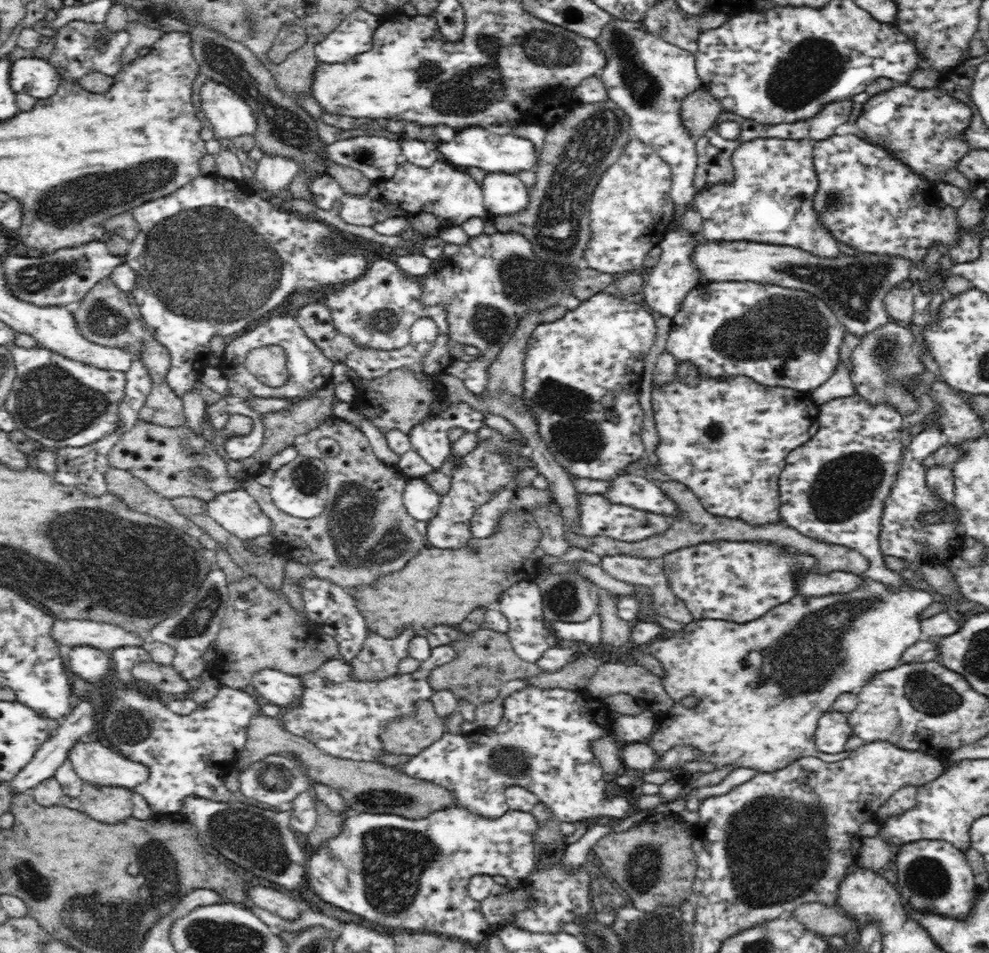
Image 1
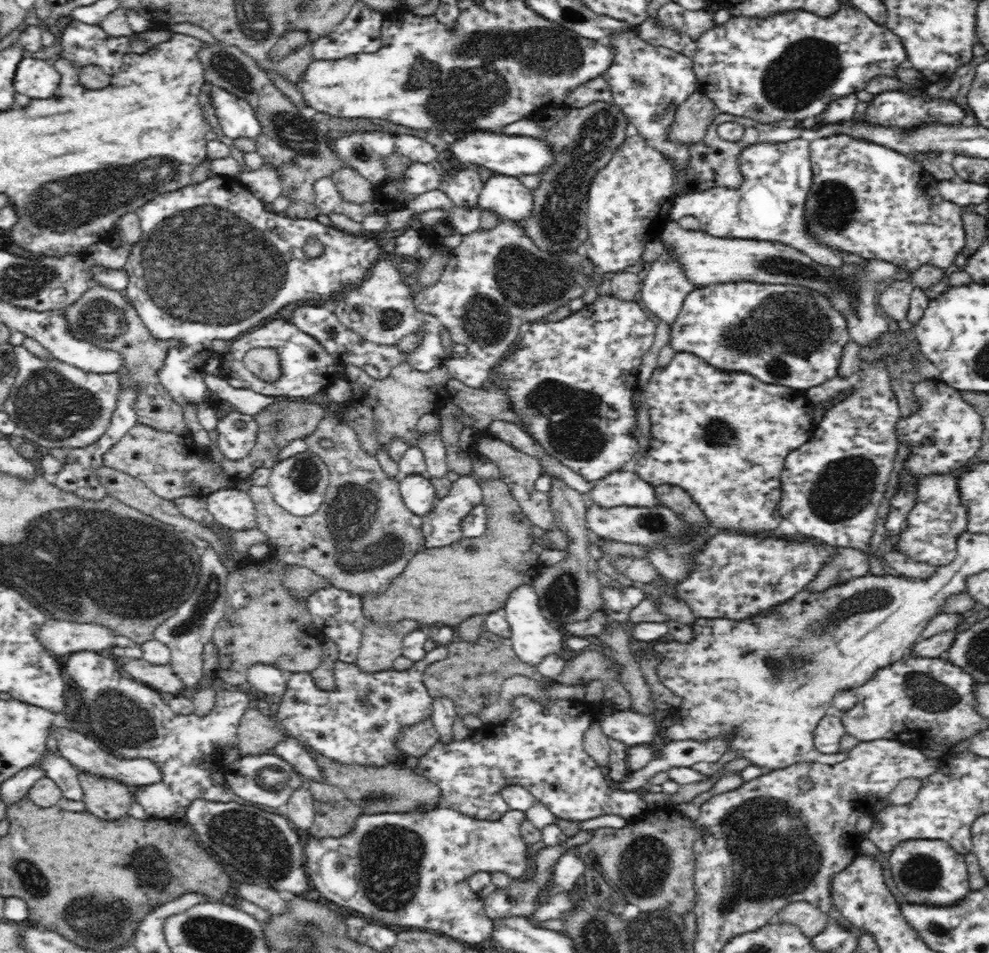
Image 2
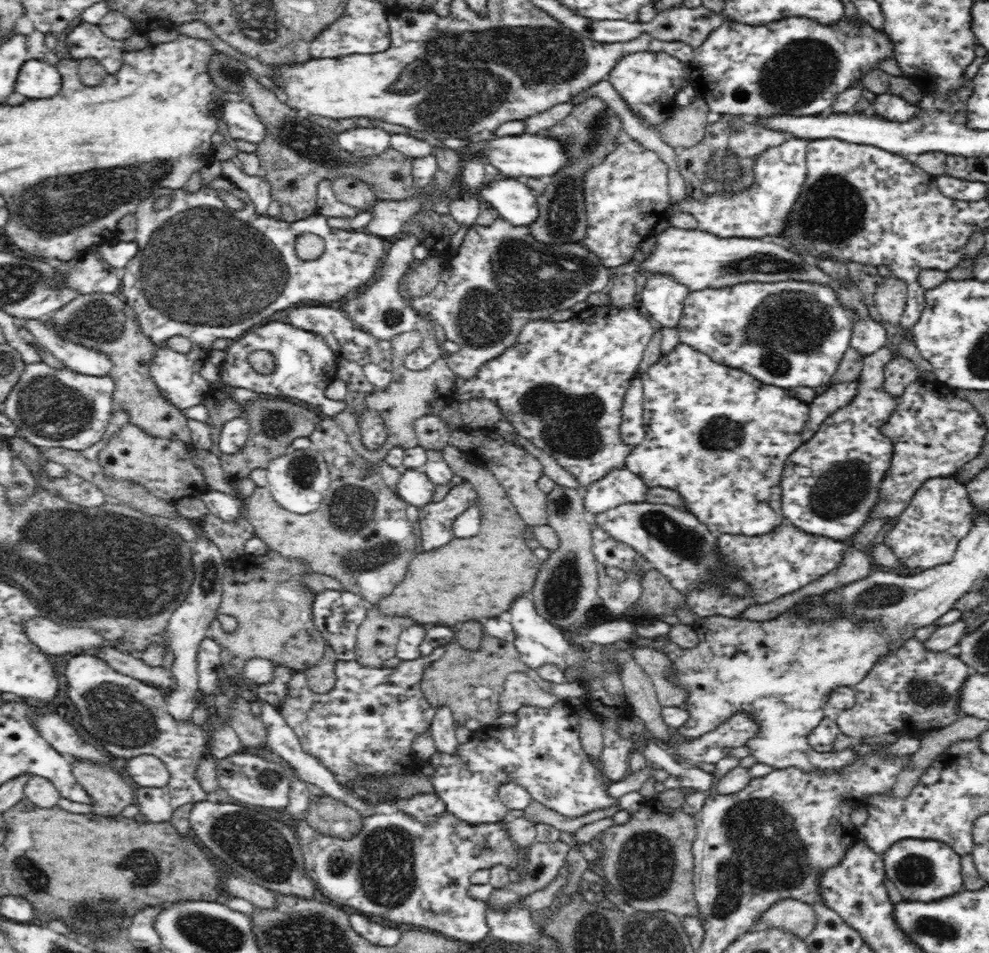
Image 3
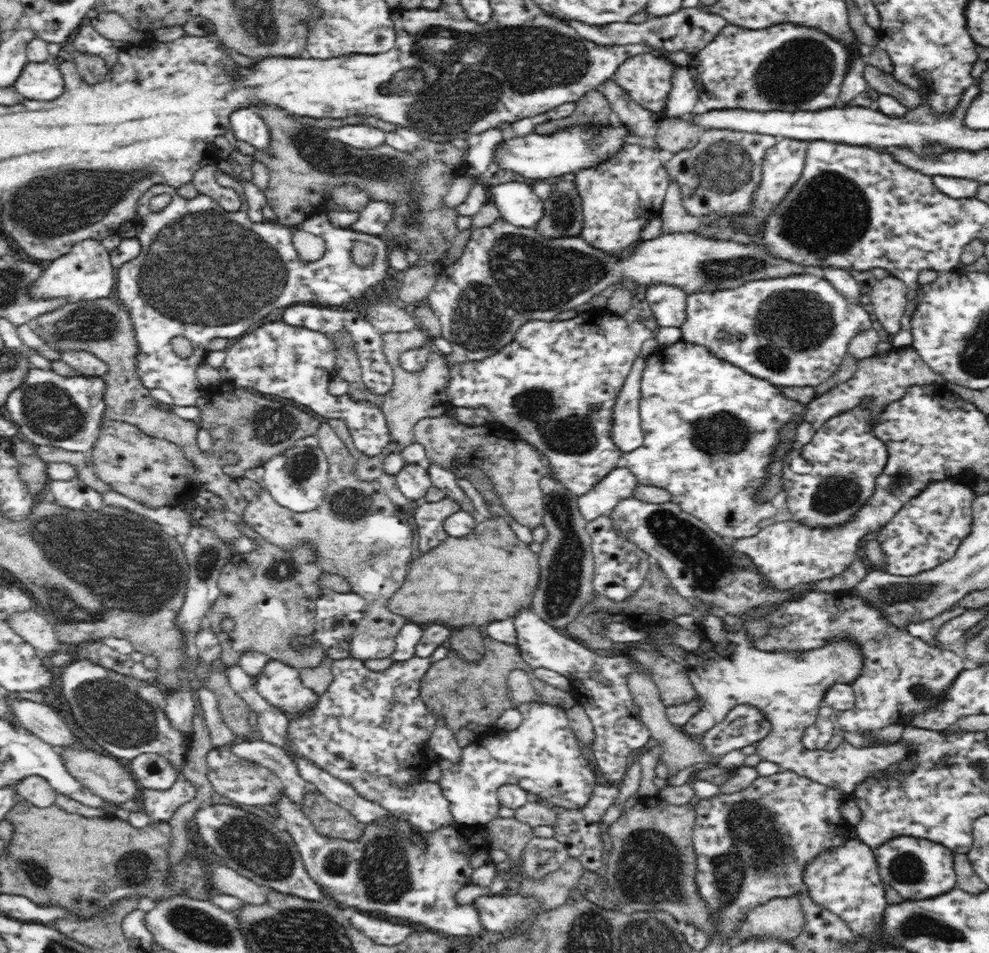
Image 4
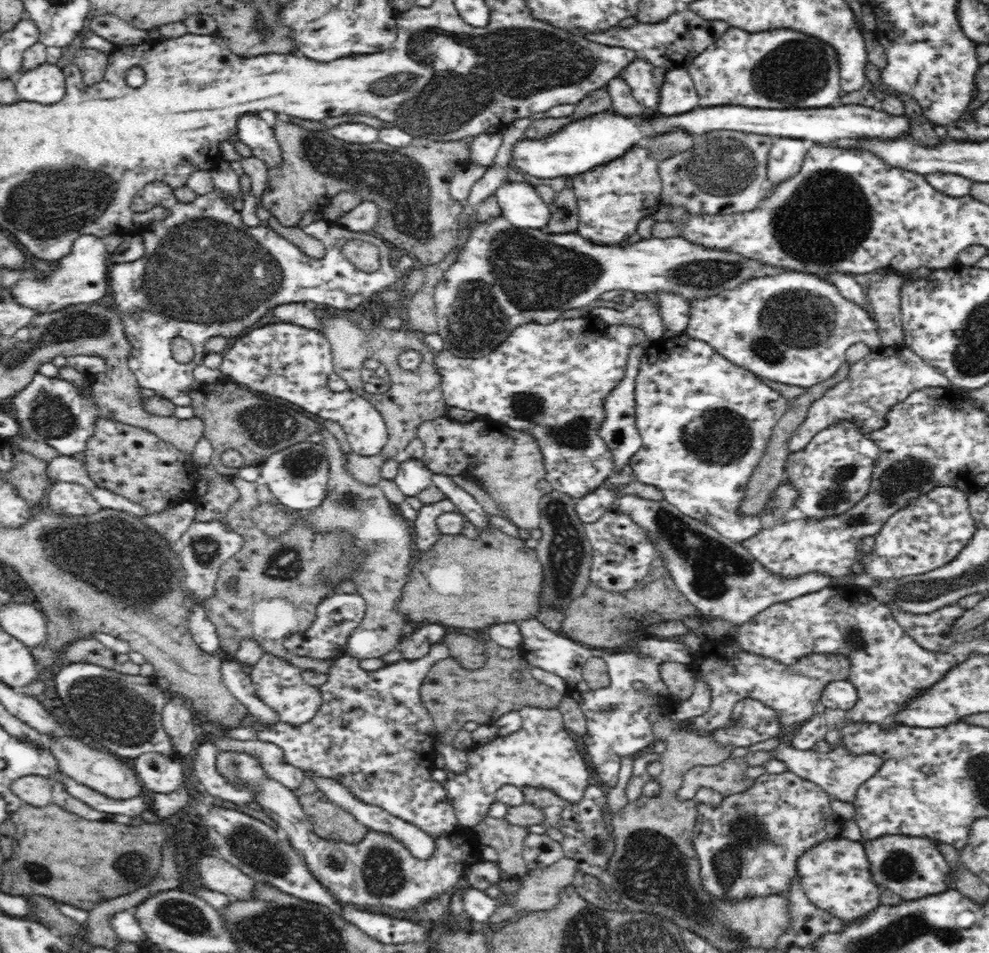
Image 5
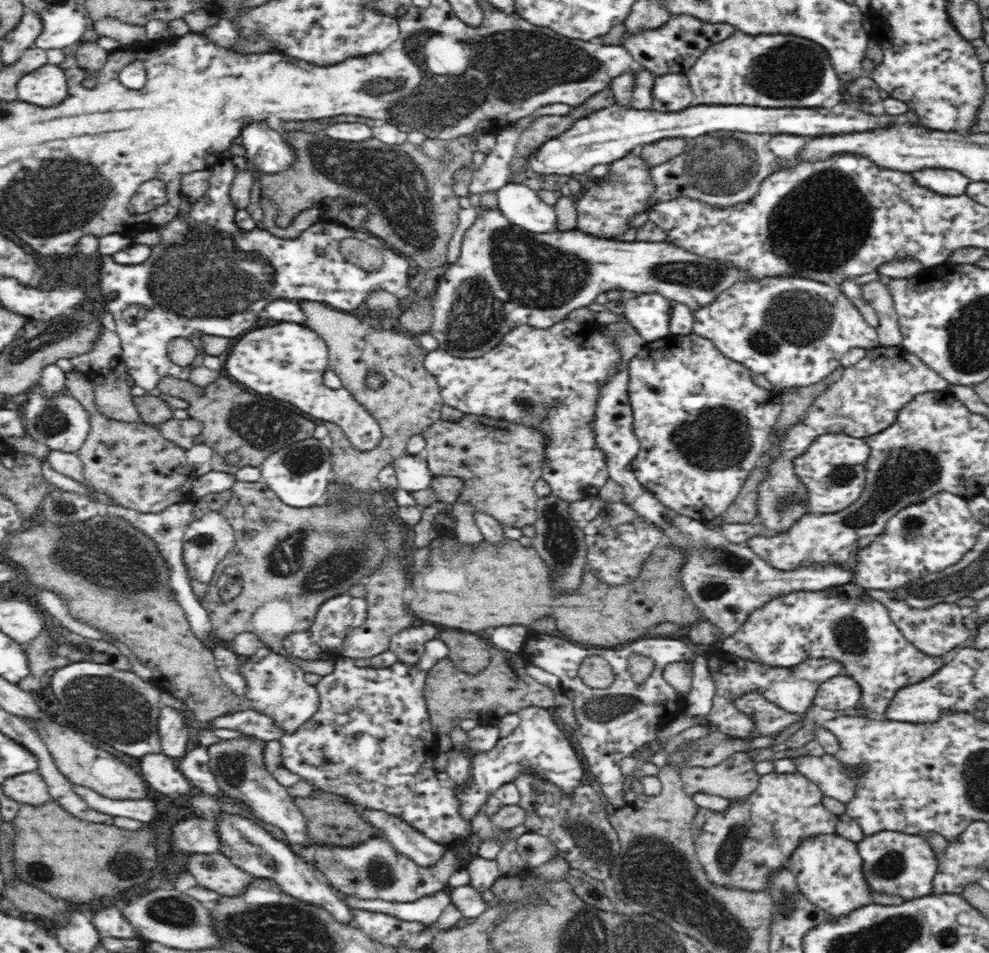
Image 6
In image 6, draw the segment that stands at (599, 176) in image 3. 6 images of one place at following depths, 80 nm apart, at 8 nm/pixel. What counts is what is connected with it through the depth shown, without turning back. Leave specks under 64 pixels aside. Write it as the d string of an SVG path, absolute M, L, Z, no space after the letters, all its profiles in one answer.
M630 153L610 163L610 171L607 180L601 185L592 181L580 182L583 184L583 192L575 198L577 207L577 228L600 238L616 239L628 230L628 220L634 216L634 212L649 209L656 202L650 200L654 185L648 175L651 168L642 157Z

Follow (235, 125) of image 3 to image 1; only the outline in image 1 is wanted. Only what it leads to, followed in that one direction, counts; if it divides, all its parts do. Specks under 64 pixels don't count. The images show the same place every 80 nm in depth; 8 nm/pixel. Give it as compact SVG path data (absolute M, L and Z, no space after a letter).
M210 79L201 88L202 110L212 124L214 139L236 138L257 131L251 106L232 89Z

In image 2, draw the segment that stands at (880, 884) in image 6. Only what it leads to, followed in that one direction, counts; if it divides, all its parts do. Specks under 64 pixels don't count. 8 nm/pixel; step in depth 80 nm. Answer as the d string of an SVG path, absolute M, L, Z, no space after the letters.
M906 840L896 844L889 853L888 866L892 877L896 882L899 891L904 895L904 902L910 904L956 904L964 896L971 892L969 886L969 876L964 863L965 856L956 853L944 840Z

